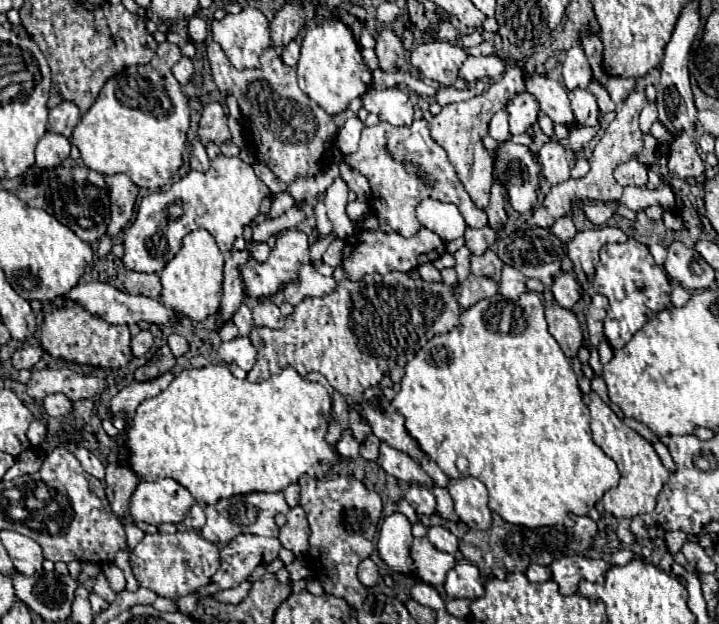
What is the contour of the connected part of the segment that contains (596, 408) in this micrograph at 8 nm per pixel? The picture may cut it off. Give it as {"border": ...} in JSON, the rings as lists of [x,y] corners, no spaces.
{"border":[[[595,391],[583,395],[583,403],[591,411],[593,443],[597,447],[601,447],[603,453],[617,463],[617,469],[621,473],[619,485],[609,489],[601,499],[605,511],[615,517],[635,517],[639,513],[651,513],[655,509],[655,499],[657,499],[659,491],[663,489],[663,485],[669,479],[669,471],[659,461],[651,443],[645,441],[641,435],[637,435],[633,429],[629,429]]]}

